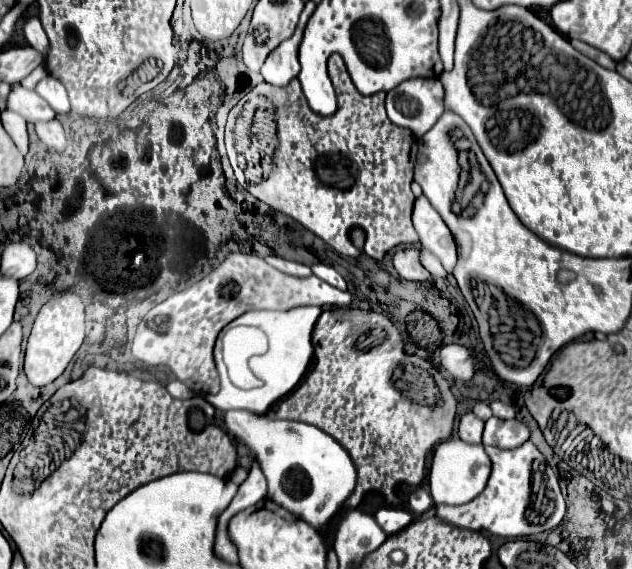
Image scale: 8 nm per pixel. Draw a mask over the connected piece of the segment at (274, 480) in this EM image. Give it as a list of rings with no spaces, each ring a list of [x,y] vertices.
[[[229,410],[223,420],[229,434],[245,442],[255,452],[255,458],[267,478],[267,498],[297,514],[297,518],[305,520],[315,530],[323,530],[351,496],[357,482],[355,466],[341,444],[329,438],[323,430],[305,422],[269,420],[247,410]]]

